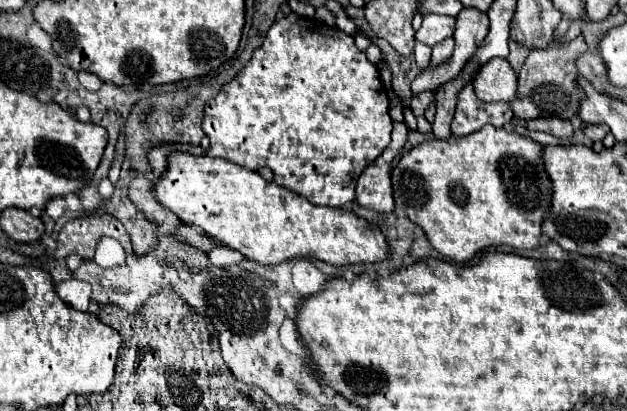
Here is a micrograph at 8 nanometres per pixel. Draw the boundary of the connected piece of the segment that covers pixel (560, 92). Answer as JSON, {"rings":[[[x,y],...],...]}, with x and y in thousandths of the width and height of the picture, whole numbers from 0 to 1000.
{"rings":[[[928,85],[903,109],[884,109],[868,124],[845,124],[826,182],[826,236],[813,251],[820,285],[836,294],[855,290],[855,285],[896,285],[896,290],[919,285],[919,265],[925,265],[925,217],[919,217],[919,173],[922,173],[919,139],[925,139],[925,129],[931,124],[938,124],[938,109],[931,105]]]}

